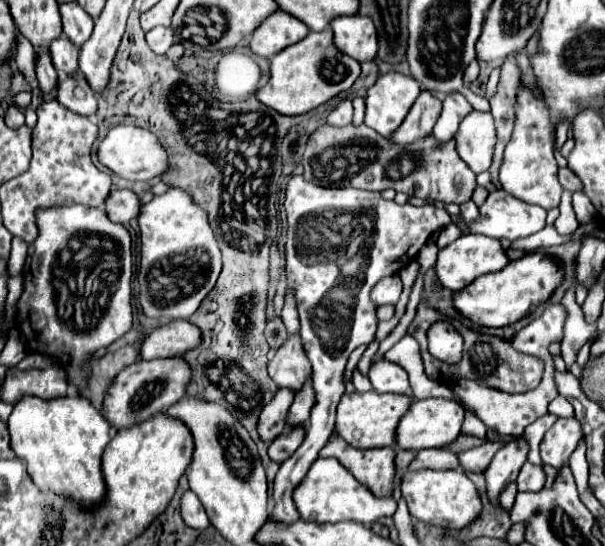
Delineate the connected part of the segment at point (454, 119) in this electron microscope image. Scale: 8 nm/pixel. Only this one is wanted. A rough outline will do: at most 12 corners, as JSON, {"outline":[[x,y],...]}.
{"outline":[[449,94],[433,128],[439,142],[459,130],[461,120],[473,110],[463,94]]}

